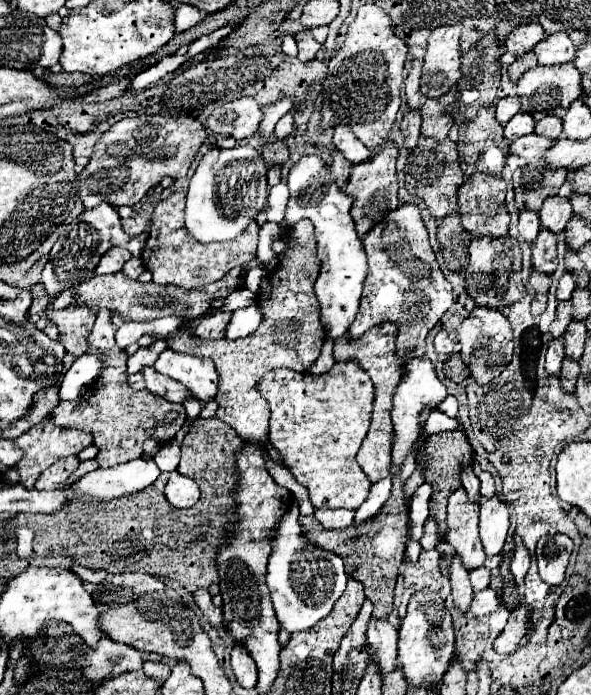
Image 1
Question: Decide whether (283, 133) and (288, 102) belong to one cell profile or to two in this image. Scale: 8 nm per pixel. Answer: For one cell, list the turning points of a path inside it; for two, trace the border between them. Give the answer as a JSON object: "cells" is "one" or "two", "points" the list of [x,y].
{"cells":"two","points":[[272,136],[275,127],[279,122],[279,119],[281,119],[283,115],[286,115],[287,113],[293,111]]}

